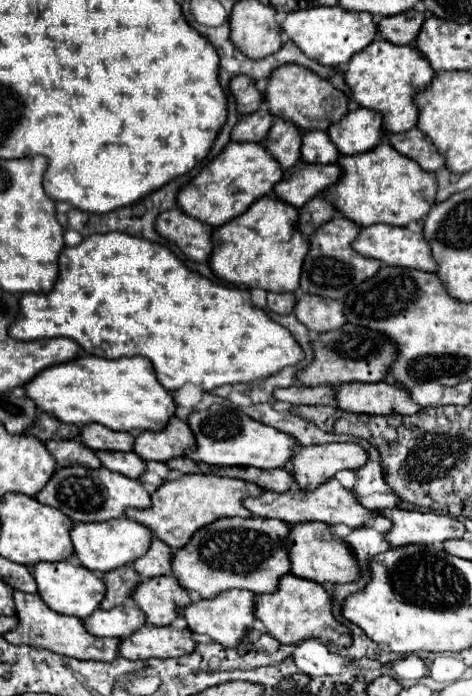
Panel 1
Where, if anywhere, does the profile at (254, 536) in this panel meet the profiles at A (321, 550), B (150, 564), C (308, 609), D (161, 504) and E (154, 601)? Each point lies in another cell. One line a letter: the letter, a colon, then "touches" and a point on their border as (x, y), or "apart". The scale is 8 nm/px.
A: touches (288, 549)
B: touches (171, 561)
C: touches (276, 586)
D: touches (208, 524)
E: touches (181, 585)

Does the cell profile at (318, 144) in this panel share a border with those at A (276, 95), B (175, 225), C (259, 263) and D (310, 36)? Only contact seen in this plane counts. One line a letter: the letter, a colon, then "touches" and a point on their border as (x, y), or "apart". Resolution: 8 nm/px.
A: touches (314, 129)
B: apart
C: apart
D: apart

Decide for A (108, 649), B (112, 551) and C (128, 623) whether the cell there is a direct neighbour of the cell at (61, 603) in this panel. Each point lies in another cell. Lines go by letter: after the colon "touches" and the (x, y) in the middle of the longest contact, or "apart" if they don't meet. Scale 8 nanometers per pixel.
A: touches (56, 610)
B: touches (87, 567)
C: touches (92, 612)

